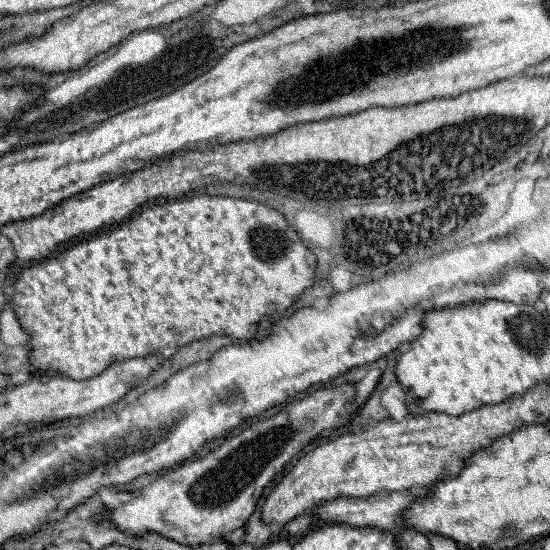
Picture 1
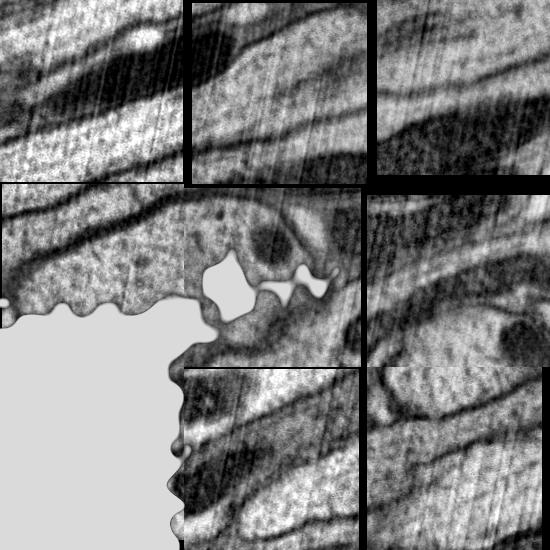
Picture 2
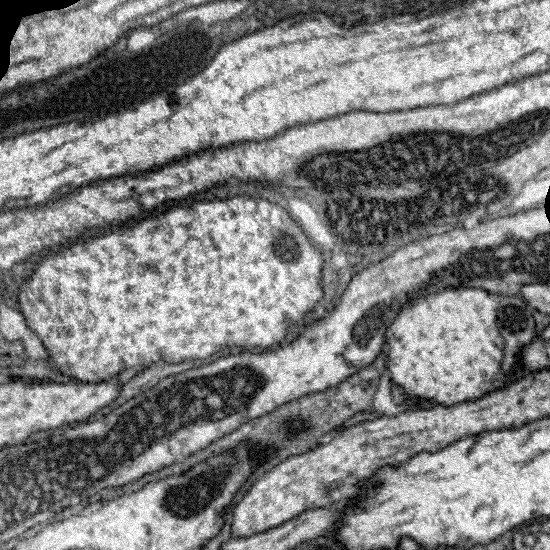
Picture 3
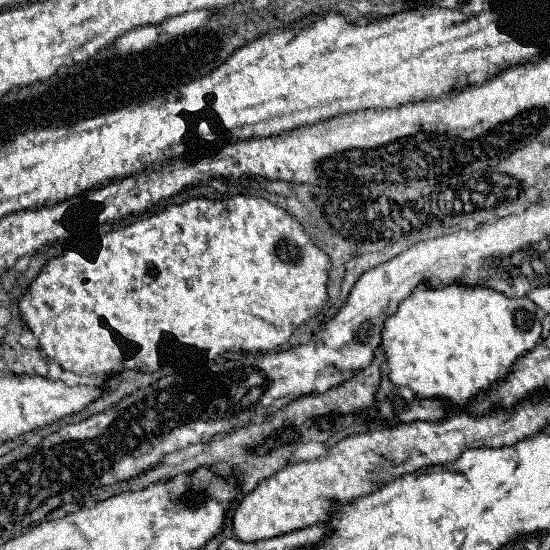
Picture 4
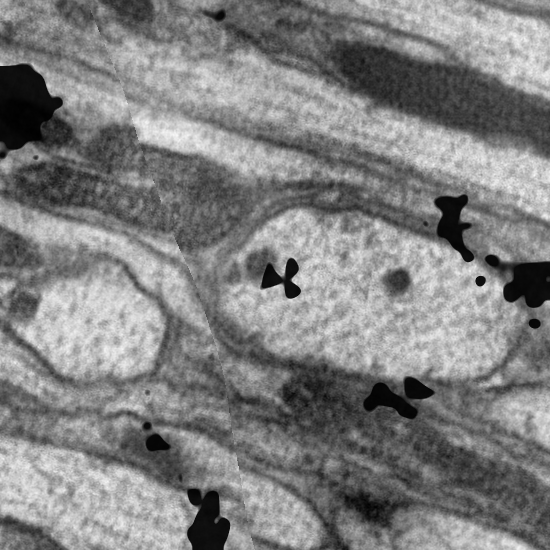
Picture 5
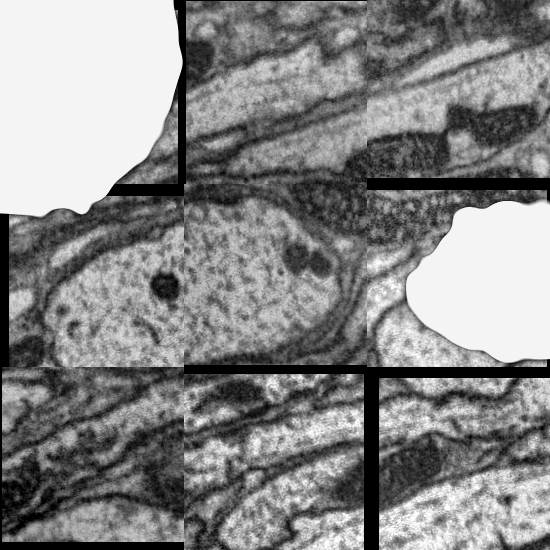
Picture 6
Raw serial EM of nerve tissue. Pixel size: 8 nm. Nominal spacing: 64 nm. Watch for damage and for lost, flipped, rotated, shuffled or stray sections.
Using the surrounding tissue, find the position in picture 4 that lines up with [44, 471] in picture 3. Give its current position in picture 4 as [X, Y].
[36, 470]

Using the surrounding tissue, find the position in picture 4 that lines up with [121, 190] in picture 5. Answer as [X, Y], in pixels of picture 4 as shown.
[425, 199]

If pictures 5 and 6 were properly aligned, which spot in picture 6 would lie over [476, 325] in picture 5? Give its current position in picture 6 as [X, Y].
[85, 328]

